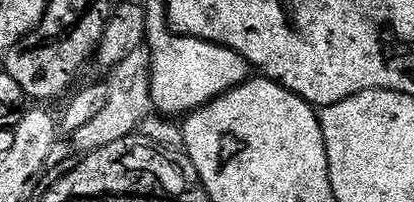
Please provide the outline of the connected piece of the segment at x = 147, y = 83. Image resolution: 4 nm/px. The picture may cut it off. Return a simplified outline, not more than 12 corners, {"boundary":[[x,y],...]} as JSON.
{"boundary":[[129,55],[110,71],[112,102],[74,131],[94,152],[130,138],[153,110],[151,58]]}

